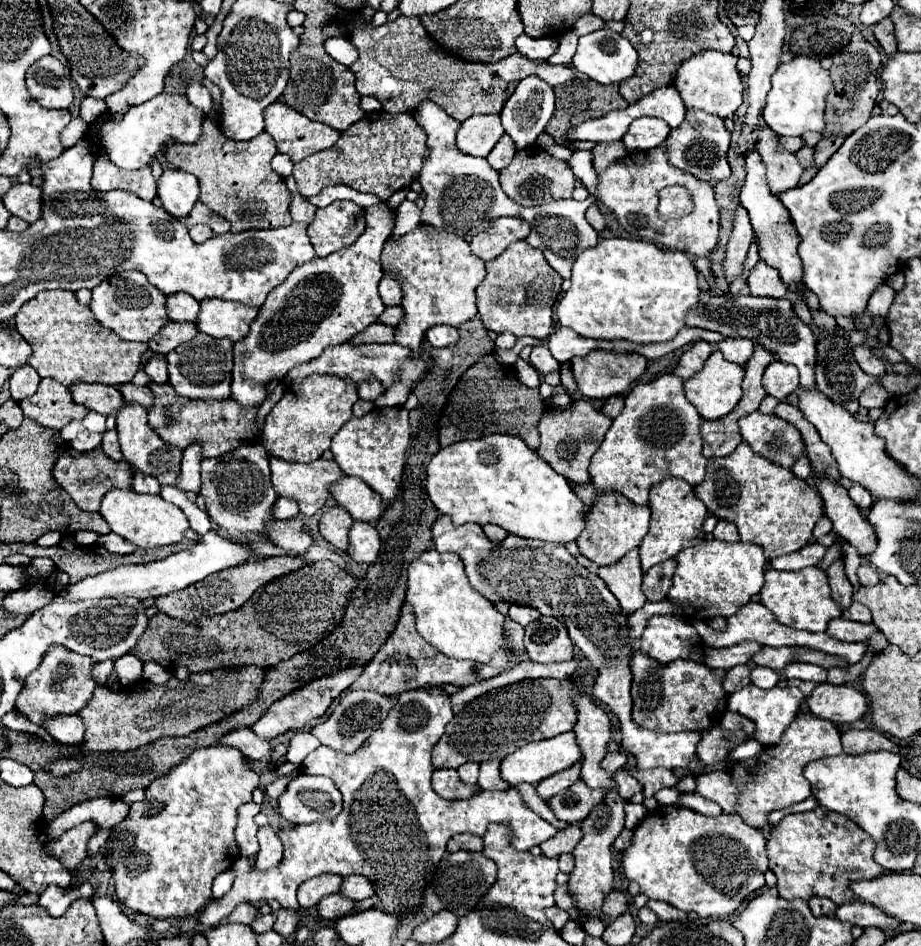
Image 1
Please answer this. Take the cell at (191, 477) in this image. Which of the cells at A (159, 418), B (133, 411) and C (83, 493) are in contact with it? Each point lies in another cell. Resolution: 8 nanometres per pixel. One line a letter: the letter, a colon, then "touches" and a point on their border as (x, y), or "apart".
A: touches (199, 448)
B: touches (179, 468)
C: apart

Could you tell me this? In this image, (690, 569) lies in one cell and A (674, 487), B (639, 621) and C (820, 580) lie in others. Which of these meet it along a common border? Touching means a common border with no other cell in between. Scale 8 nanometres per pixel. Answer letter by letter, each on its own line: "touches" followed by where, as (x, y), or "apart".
A: touches (689, 547)
B: touches (673, 605)
C: touches (763, 583)

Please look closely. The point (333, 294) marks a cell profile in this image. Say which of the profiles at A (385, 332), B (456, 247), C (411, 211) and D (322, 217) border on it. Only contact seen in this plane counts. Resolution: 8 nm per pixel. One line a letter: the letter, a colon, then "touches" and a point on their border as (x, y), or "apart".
A: touches (362, 330)
B: touches (380, 256)
C: touches (394, 222)
D: touches (352, 244)

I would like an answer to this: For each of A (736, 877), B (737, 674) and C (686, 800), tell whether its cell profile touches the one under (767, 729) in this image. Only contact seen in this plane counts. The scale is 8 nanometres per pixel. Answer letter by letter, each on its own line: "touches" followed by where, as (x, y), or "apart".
A: apart
B: touches (739, 689)
C: apart

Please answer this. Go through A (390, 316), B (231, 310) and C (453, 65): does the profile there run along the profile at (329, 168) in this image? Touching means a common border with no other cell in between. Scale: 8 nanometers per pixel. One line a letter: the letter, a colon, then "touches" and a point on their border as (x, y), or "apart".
A: apart
B: apart
C: touches (396, 112)

